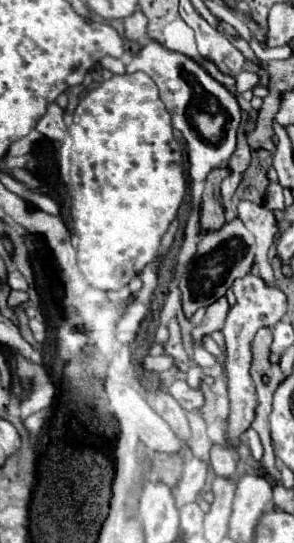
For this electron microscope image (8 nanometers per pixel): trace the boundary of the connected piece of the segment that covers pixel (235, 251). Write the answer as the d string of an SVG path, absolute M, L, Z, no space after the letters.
M234 218L232 222L224 224L220 232L208 232L198 244L196 256L190 266L190 276L188 276L188 292L190 296L182 296L182 310L184 316L190 320L198 308L206 308L214 304L218 298L226 296L228 288L232 288L236 278L244 278L254 262L254 252L256 252L256 240L254 236L244 228L240 218Z

